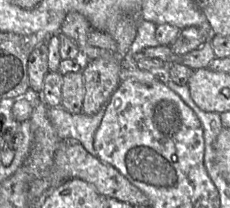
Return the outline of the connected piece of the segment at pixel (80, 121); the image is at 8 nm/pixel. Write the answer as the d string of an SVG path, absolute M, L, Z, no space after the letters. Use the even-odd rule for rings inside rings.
M60 106L48 107L48 116L61 140L75 140L95 155L93 141L104 115L104 109L96 114L73 114Z

